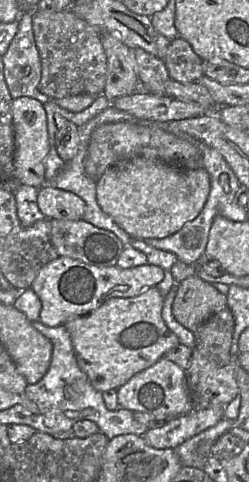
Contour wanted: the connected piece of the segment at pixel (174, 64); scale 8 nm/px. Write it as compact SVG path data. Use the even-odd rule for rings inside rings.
M181 36L170 40L163 61L171 80L192 83L204 76L203 60Z

